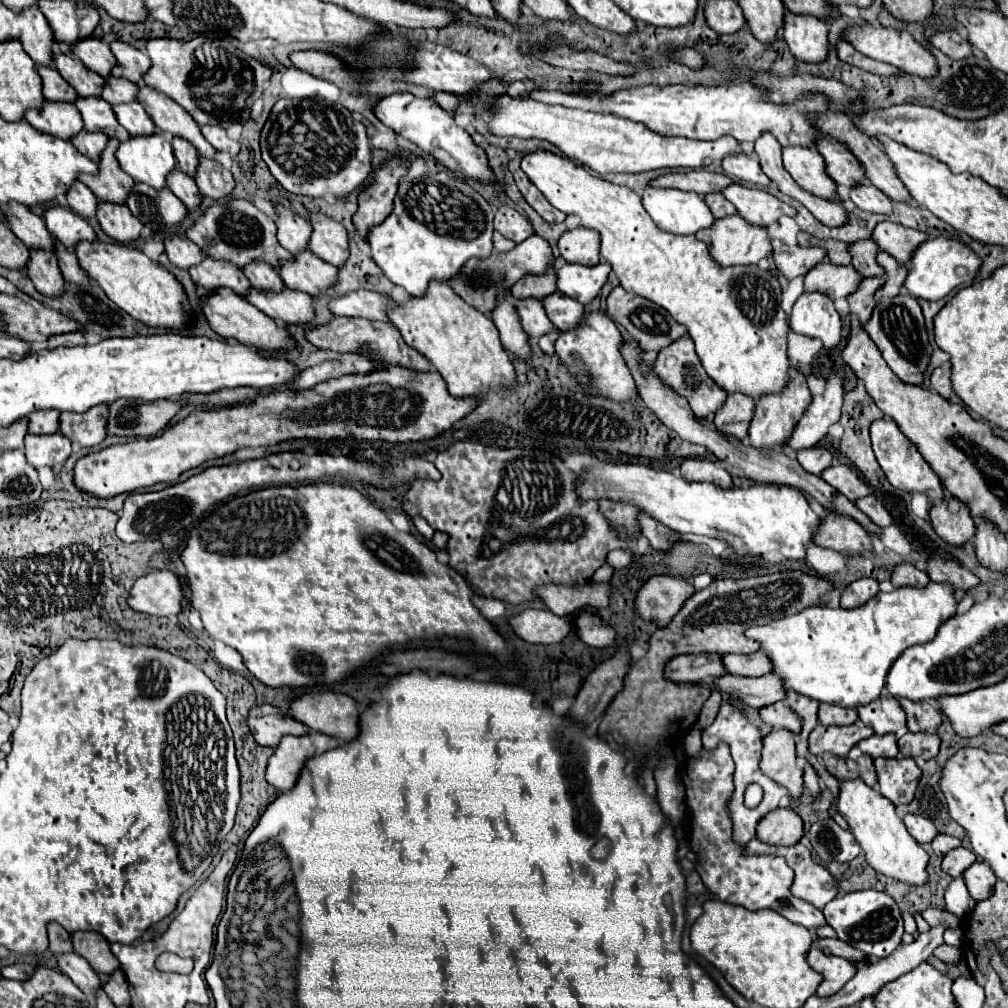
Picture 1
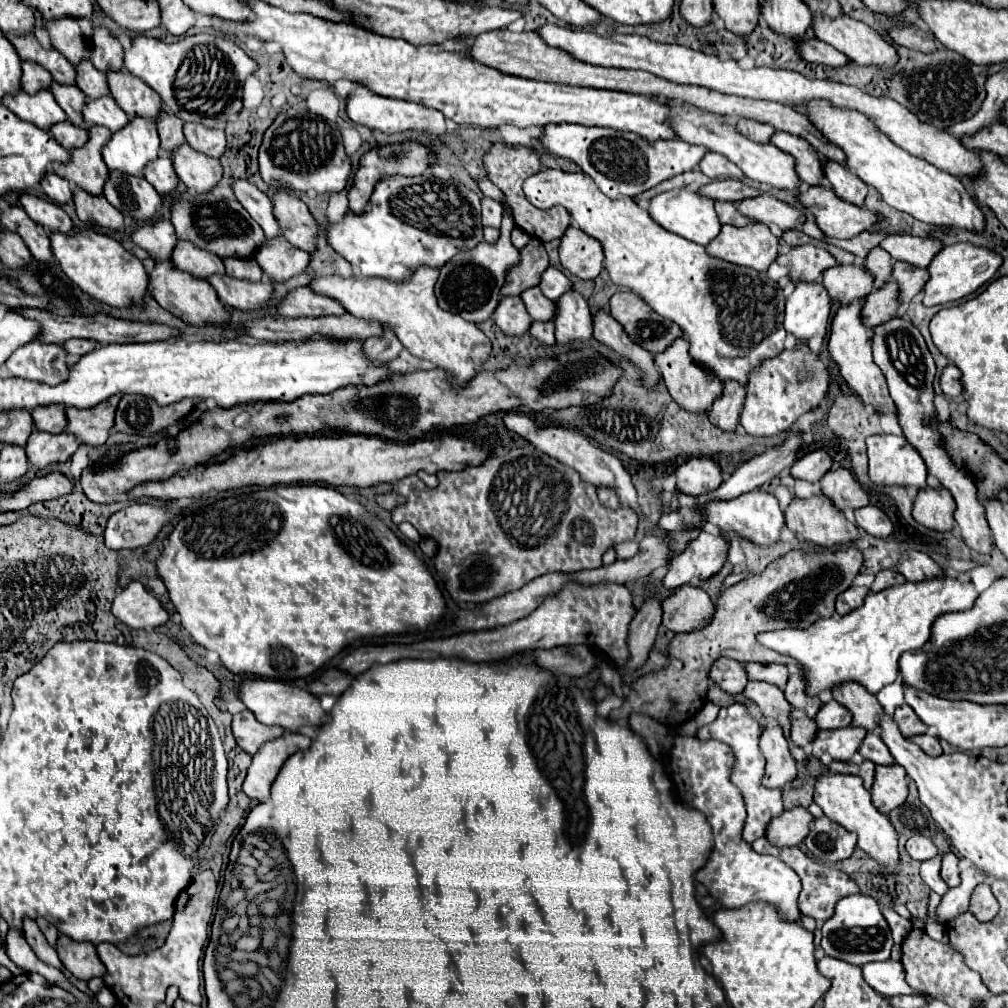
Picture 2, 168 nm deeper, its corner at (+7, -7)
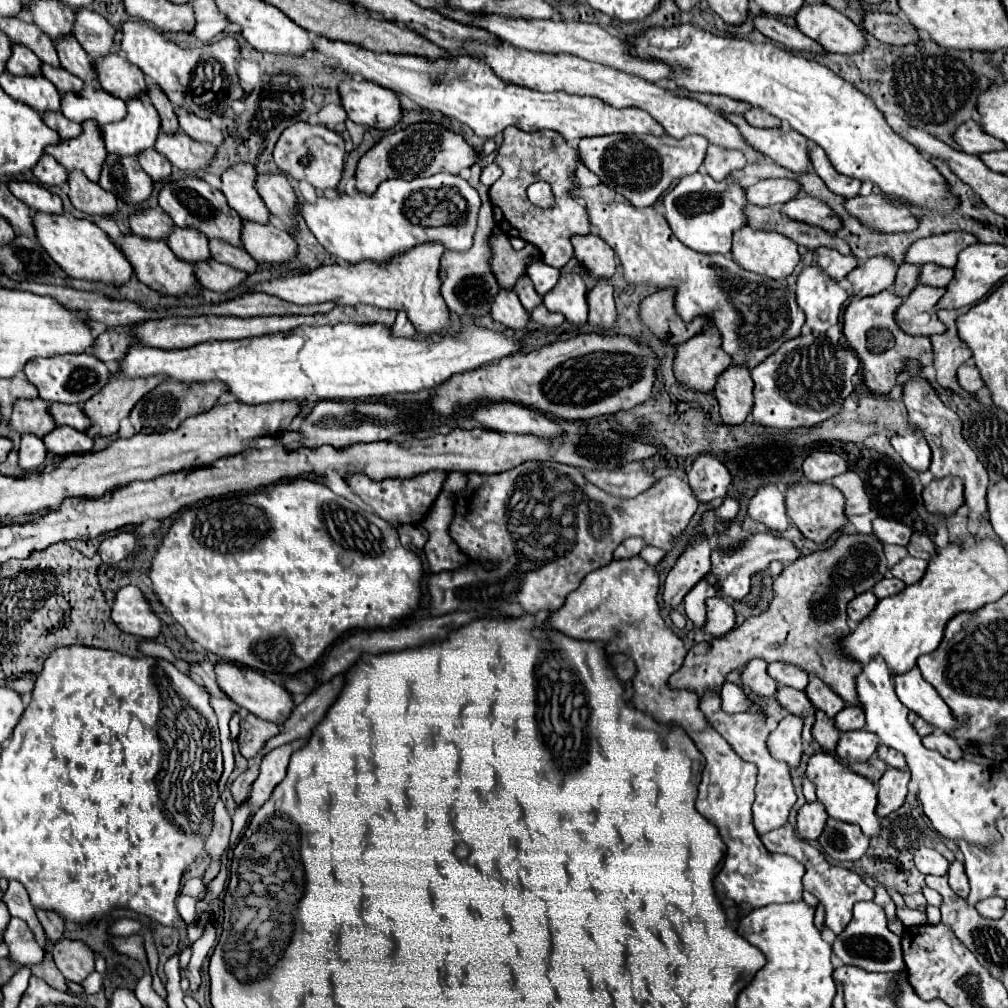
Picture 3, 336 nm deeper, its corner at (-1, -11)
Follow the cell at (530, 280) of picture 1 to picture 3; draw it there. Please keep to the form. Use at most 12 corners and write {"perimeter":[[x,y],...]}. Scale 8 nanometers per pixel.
{"perimeter":[[491,234],[491,270],[513,288],[533,262],[535,246],[513,250],[507,234]]}

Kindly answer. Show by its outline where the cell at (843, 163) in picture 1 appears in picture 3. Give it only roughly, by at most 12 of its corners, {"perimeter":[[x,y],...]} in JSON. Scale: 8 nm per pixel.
{"perimeter":[[721,114],[743,140],[775,164],[805,172],[805,136],[783,128],[755,128],[741,114]]}

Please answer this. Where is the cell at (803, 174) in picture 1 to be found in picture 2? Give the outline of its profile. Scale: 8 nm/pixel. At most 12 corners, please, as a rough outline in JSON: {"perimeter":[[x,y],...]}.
{"perimeter":[[673,104],[689,144],[735,162],[747,178],[797,190],[791,156],[741,136],[723,116]]}

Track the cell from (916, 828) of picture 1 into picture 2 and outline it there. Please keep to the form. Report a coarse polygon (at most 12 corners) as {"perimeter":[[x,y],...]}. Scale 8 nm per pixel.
{"perimeter":[[911,836],[905,848],[919,862],[937,854],[929,836]]}

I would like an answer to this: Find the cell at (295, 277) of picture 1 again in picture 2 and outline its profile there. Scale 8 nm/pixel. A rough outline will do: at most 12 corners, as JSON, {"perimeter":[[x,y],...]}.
{"perimeter":[[267,240],[255,260],[273,282],[303,274],[309,254],[283,240]]}

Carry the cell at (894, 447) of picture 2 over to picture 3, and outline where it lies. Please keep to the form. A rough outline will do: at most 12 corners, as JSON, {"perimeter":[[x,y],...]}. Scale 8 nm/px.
{"perimeter":[[919,432],[893,436],[891,446],[917,472],[931,464]]}

